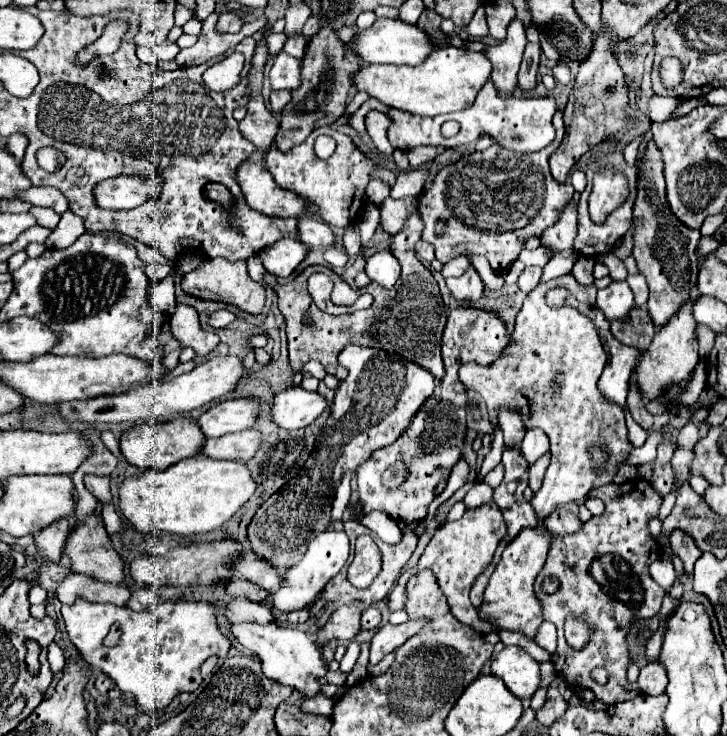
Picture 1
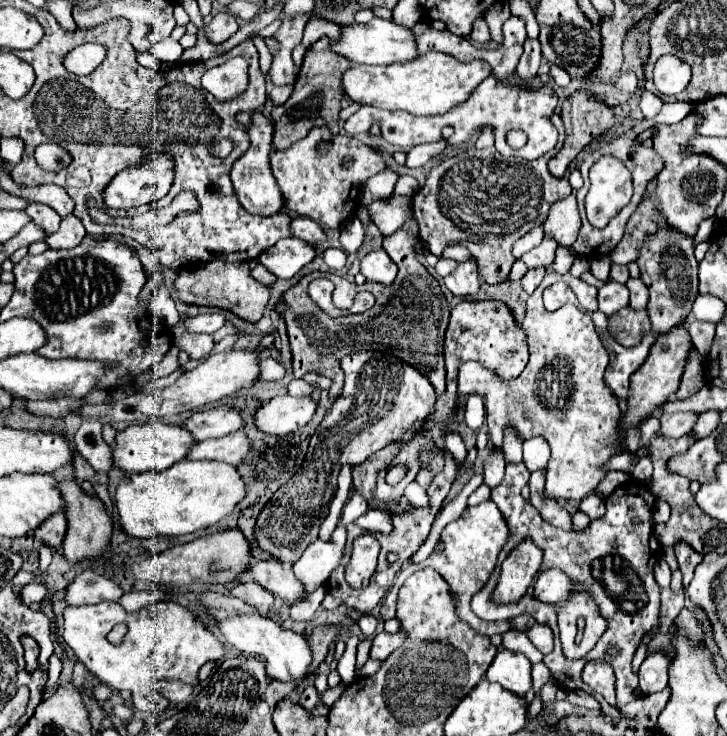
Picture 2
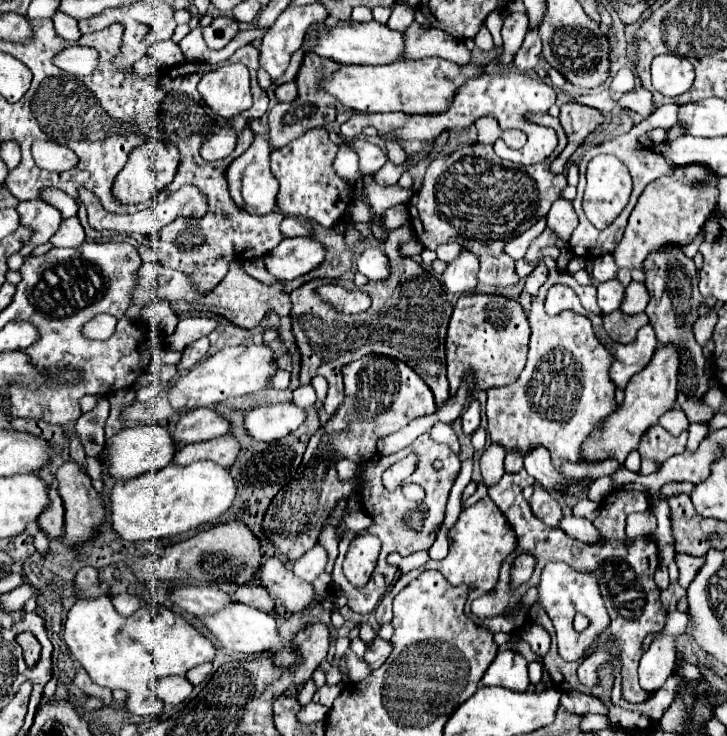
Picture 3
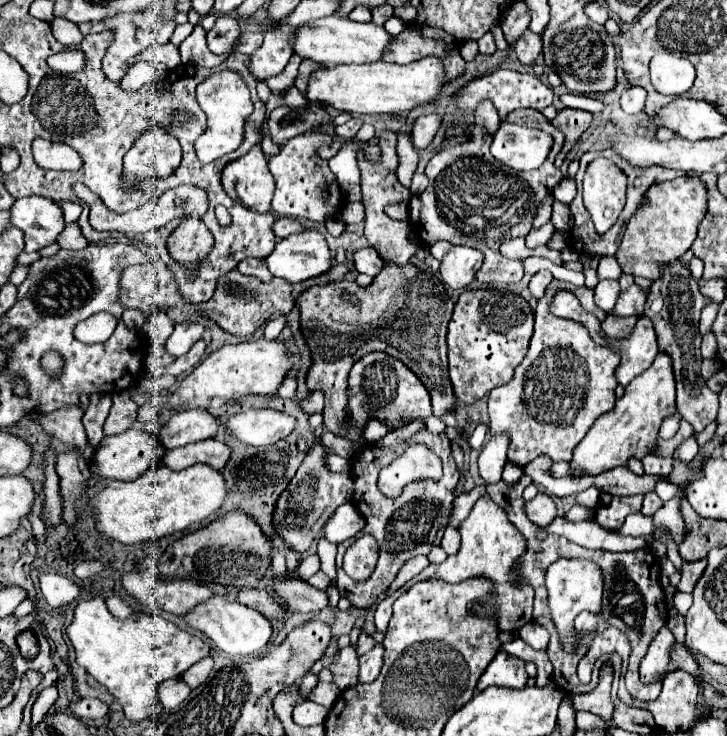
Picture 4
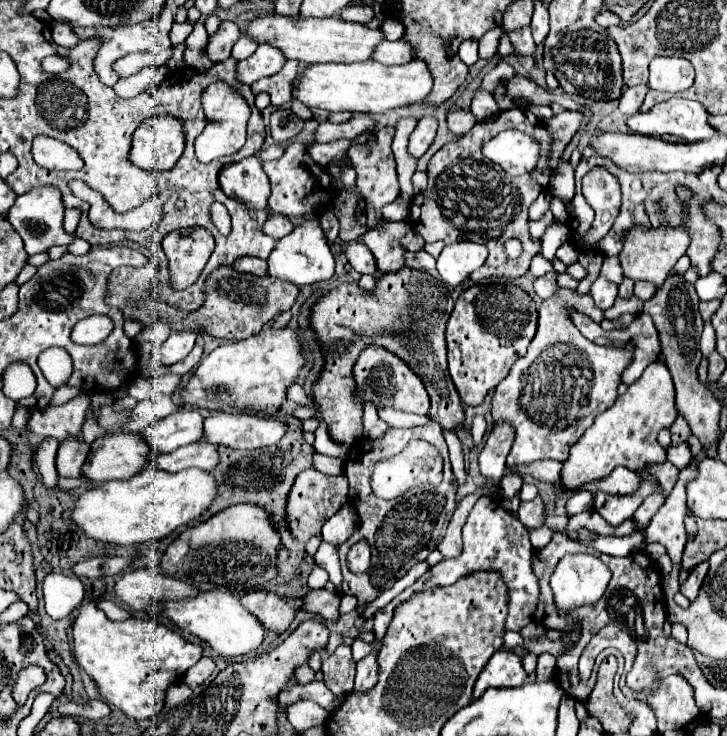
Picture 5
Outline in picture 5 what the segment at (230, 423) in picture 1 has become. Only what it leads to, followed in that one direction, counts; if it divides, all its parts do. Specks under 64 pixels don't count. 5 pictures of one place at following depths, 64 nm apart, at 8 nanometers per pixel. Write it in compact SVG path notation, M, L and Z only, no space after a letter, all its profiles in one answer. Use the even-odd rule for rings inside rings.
M178 410L142 432L152 452L172 452L180 446L200 442L204 436L204 416L200 410Z

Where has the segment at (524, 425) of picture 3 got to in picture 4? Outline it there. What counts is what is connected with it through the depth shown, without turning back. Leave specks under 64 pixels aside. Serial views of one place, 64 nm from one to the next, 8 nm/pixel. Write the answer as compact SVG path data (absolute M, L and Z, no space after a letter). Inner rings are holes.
M552 280L534 310L534 334L524 362L508 384L488 394L490 434L506 434L510 438L507 459L522 467L538 454L548 454L552 460L572 460L574 446L592 428L596 418L610 412L616 404L614 388L618 382L614 370L620 356L608 352L606 346L598 346L580 322L550 314L548 306L556 290L572 290L580 302L586 302L586 296L594 294L586 286L578 288L570 282Z

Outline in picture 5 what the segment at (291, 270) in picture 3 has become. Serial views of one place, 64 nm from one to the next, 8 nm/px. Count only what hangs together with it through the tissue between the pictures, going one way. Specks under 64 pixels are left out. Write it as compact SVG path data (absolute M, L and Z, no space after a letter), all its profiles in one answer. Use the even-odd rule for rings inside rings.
M318 218L306 220L304 224L296 226L294 232L290 232L280 242L276 242L276 246L268 258L268 274L276 276L280 280L292 282L296 286L316 284L320 280L328 280L334 274L334 256L330 252L326 234L324 234Z

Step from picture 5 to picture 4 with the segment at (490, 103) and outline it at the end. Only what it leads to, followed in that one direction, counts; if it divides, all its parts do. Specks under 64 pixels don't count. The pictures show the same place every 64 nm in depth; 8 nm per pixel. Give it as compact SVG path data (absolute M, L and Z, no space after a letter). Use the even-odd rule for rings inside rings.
M484 104L480 106L480 110L476 110L476 126L482 126L492 136L498 132L500 118L498 118L496 108L492 108L492 104Z

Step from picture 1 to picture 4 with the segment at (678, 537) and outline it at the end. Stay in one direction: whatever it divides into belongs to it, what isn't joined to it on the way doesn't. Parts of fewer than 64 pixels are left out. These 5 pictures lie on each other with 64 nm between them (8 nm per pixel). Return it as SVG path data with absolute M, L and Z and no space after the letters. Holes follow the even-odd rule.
M698 560L698 562L684 562L682 570L680 570L680 592L692 592L696 580L700 578L700 572L704 572L704 564L706 560Z

